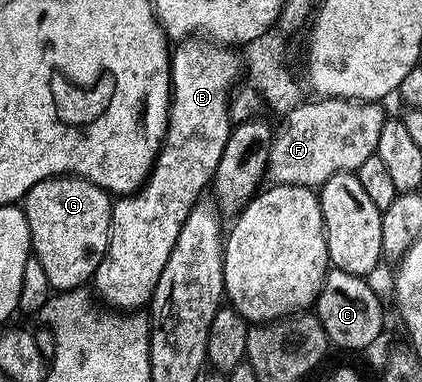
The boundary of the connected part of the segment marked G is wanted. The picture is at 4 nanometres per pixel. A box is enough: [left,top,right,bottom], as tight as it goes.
[24,174,111,292]

